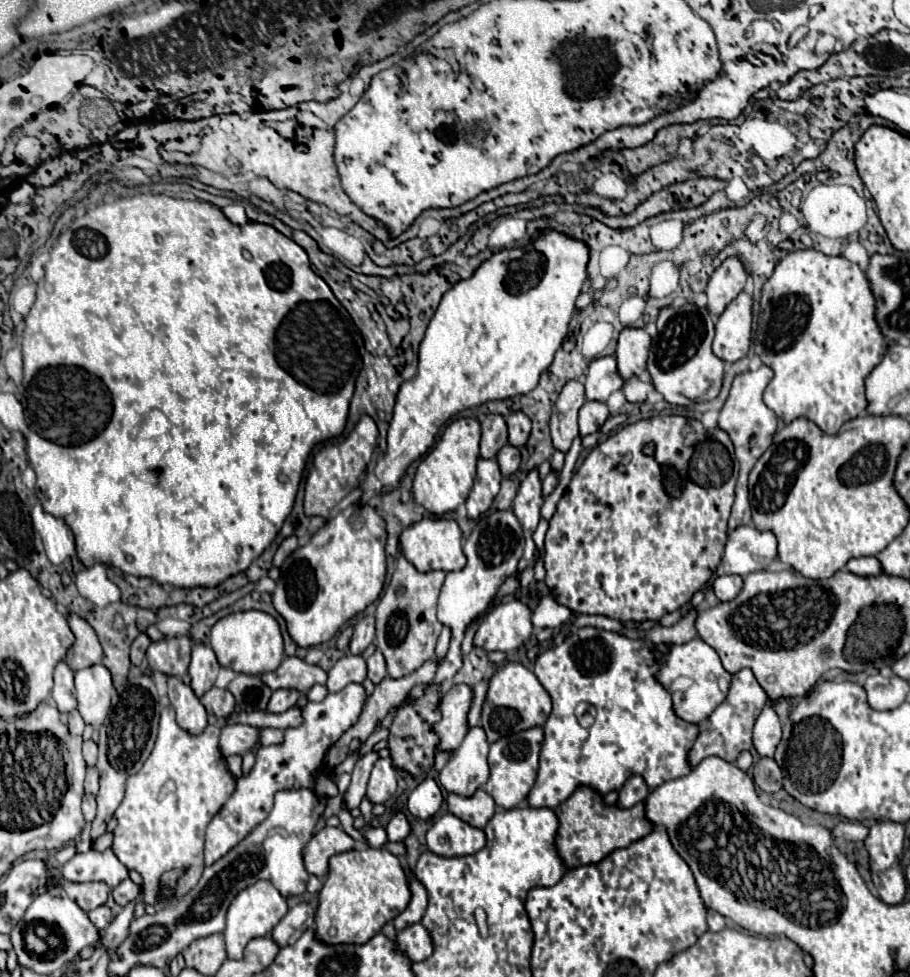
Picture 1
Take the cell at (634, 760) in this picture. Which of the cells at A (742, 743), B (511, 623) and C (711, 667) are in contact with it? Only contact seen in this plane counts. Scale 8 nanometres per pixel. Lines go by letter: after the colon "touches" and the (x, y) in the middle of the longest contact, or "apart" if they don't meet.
A: touches (691, 747)
B: apart
C: touches (671, 697)

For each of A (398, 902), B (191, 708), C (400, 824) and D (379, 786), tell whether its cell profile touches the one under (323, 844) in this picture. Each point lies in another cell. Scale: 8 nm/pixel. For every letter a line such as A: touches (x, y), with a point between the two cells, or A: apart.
A: touches (332, 856)
B: apart
C: apart
D: apart

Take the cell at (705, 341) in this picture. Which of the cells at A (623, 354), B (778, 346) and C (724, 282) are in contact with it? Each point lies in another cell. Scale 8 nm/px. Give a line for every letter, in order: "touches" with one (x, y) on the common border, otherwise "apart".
A: touches (649, 347)
B: apart
C: touches (710, 312)

